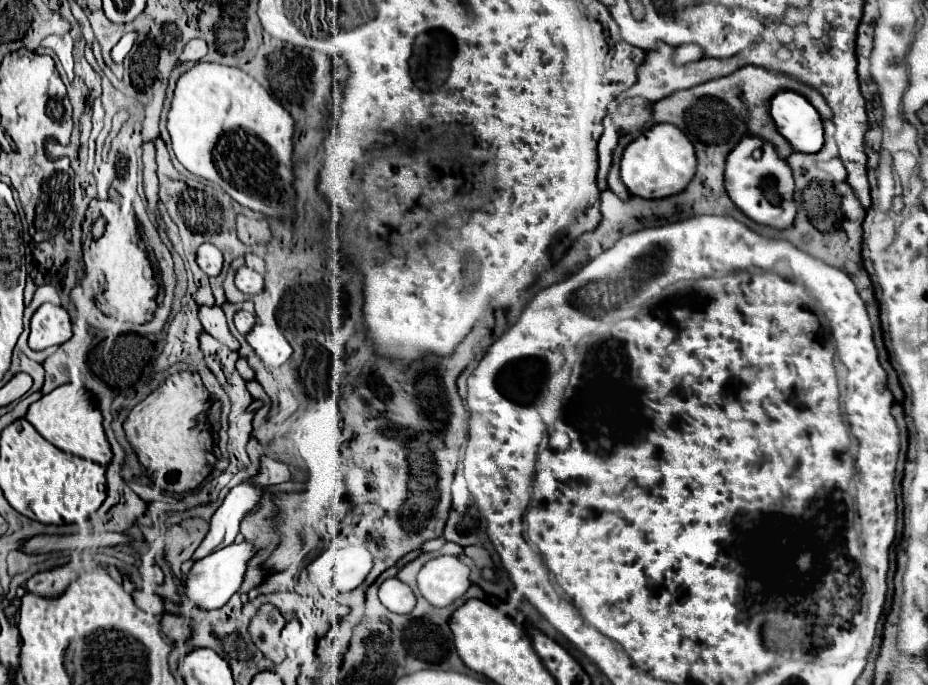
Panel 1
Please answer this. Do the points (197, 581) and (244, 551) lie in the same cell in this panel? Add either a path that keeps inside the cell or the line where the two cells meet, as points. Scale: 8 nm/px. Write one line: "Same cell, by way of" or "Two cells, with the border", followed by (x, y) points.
Same cell, by way of (222, 577)

